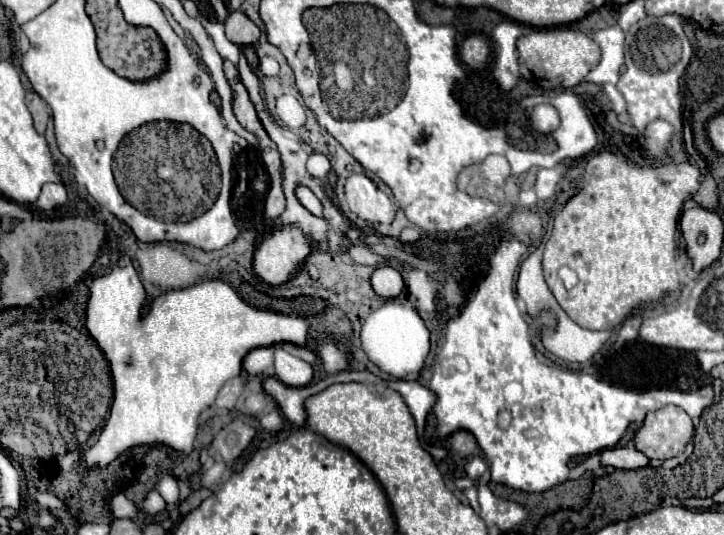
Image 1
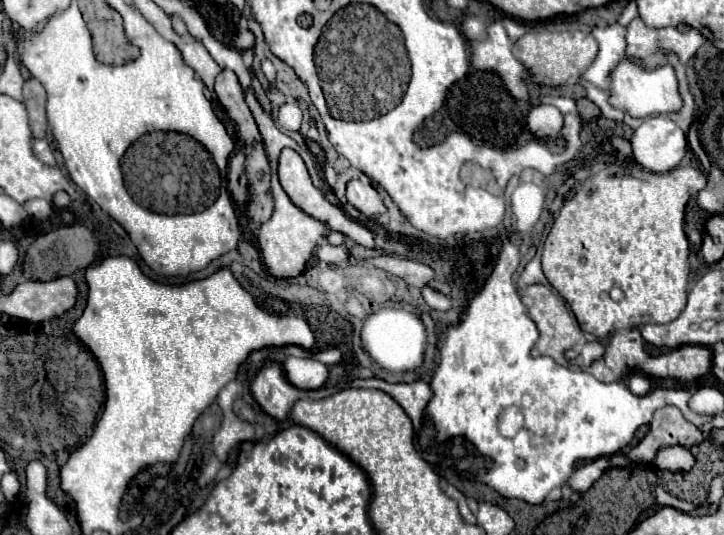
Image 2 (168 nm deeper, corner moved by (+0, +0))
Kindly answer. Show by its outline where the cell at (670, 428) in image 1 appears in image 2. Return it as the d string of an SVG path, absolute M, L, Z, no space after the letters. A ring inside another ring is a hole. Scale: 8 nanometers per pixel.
M664 407L656 411L656 417L650 423L648 435L628 453L628 459L634 463L652 463L658 449L670 445L694 447L704 441L702 431L688 423L676 407Z

